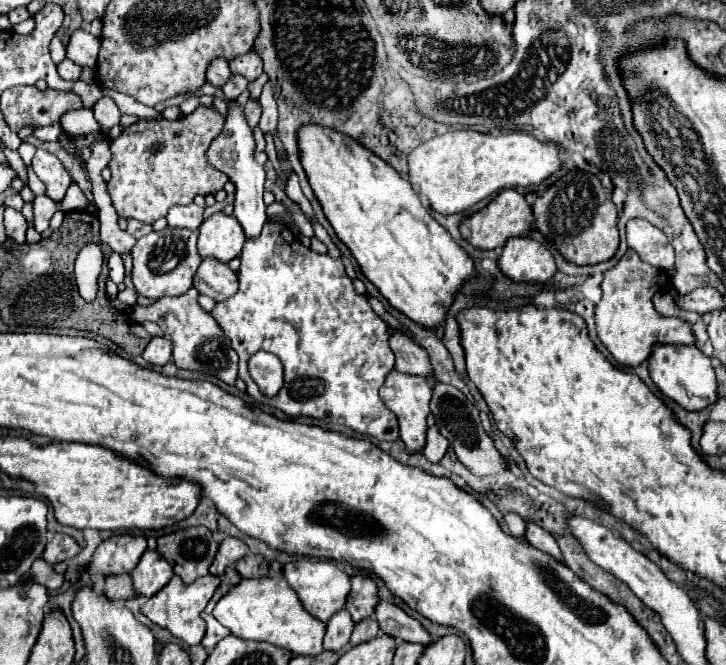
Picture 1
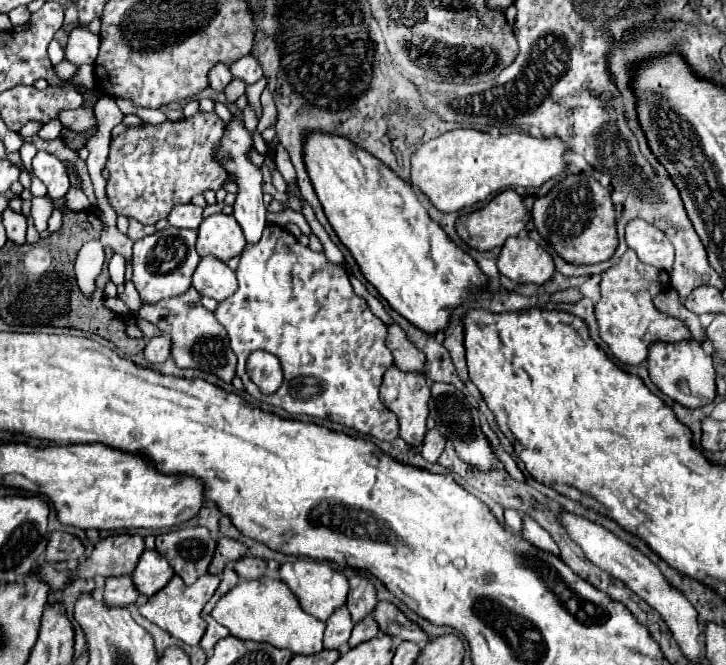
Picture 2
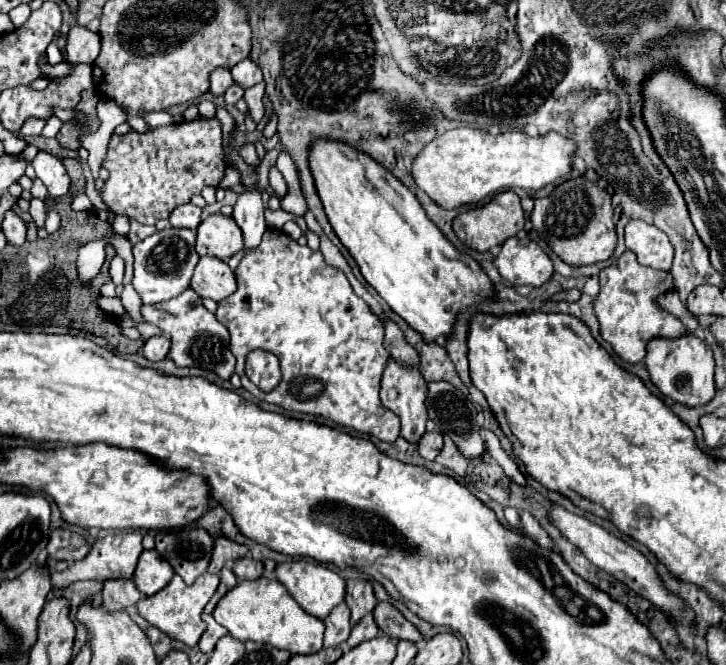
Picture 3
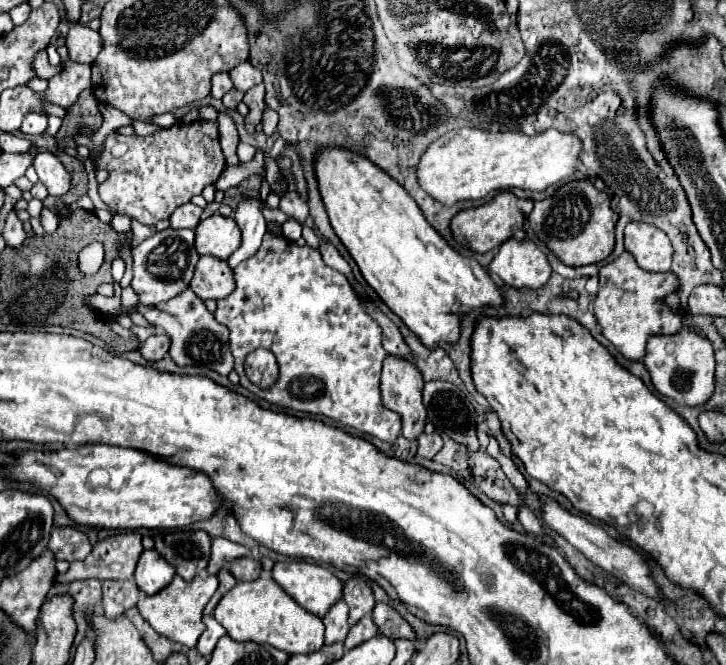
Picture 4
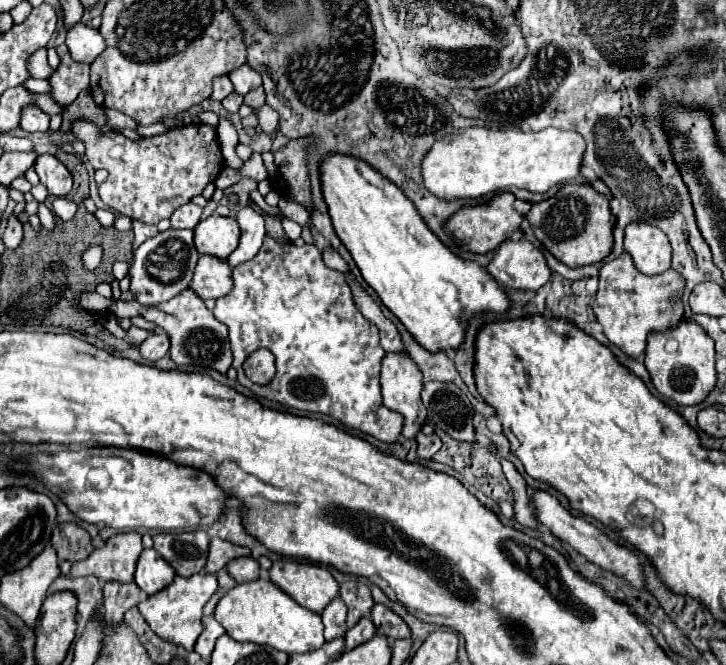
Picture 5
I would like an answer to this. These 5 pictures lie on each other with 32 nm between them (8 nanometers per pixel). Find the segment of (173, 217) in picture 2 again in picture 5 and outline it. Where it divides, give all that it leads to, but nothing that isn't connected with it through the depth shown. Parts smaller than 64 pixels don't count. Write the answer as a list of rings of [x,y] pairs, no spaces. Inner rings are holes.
[[[188,202],[184,206],[180,206],[178,210],[174,210],[170,222],[172,222],[172,228],[196,228],[196,224],[200,222],[200,214],[202,214],[202,208]]]

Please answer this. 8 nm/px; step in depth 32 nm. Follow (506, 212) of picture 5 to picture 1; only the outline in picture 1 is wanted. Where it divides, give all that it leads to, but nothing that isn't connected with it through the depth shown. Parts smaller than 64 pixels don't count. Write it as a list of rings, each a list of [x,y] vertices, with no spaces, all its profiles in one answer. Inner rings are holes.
[[[510,188],[510,190],[500,192],[480,212],[472,214],[470,218],[464,218],[460,224],[460,232],[462,232],[462,238],[468,240],[472,246],[482,248],[482,250],[494,250],[498,246],[504,246],[510,236],[522,236],[530,228],[532,222],[534,222],[534,214],[532,214],[532,208],[526,202],[524,194]]]

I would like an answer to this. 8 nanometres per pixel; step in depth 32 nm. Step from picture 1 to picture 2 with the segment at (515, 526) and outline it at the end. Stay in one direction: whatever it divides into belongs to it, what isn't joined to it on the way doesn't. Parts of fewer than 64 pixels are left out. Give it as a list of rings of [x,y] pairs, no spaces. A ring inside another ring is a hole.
[[[506,510],[504,520],[506,520],[506,524],[510,526],[512,532],[516,532],[516,534],[522,532],[522,516],[516,510]]]

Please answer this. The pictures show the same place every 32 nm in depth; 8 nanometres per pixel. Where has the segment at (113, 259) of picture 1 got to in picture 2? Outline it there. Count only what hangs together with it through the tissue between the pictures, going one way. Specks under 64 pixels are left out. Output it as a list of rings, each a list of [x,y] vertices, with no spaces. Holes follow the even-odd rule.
[[[114,254],[112,258],[110,258],[110,280],[116,284],[116,286],[120,286],[122,282],[124,282],[124,258],[122,256],[118,256],[118,254]]]

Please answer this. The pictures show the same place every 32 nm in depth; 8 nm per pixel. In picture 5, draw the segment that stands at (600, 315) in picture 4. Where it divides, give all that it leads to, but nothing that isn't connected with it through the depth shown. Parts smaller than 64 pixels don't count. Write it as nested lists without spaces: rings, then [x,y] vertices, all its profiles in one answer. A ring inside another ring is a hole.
[[[624,252],[600,268],[600,288],[592,302],[592,310],[604,328],[604,336],[626,356],[638,358],[644,354],[646,336],[650,332],[672,330],[684,318],[684,308],[680,302],[682,290],[684,280],[672,268],[658,276],[644,276],[636,270],[632,256]]]

